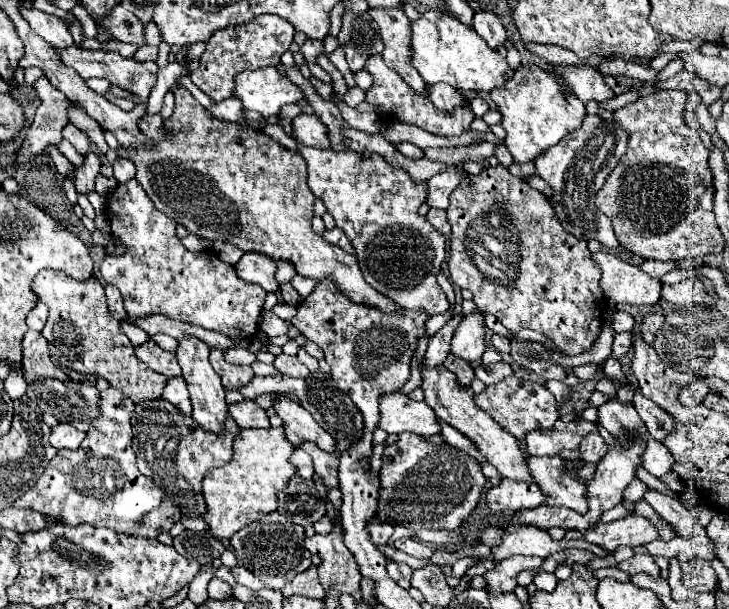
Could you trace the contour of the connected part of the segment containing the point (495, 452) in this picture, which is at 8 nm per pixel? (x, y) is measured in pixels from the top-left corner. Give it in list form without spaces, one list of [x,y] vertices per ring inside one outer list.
[[[419,365],[419,371],[421,371],[421,377],[425,377],[421,385],[421,389],[425,391],[425,403],[435,411],[439,419],[447,421],[449,425],[459,429],[463,435],[467,435],[477,445],[477,449],[489,459],[489,463],[497,467],[497,471],[503,477],[517,479],[517,481],[527,481],[531,477],[525,465],[525,459],[519,451],[519,441],[513,435],[509,435],[499,423],[495,423],[485,411],[475,407],[471,389],[461,389],[461,385],[457,385],[457,377],[453,377],[453,373],[449,373],[449,369],[445,369],[443,365],[437,365],[437,369],[421,369]]]

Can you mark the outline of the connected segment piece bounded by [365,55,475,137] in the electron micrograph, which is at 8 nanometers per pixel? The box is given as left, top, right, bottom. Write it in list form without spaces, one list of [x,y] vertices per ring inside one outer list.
[[[375,55],[375,57],[369,57],[367,59],[367,65],[365,69],[373,75],[373,85],[371,89],[367,91],[367,101],[373,103],[373,105],[381,105],[385,107],[385,111],[389,115],[393,115],[397,121],[403,121],[403,123],[413,123],[433,135],[441,135],[441,137],[459,137],[463,135],[465,131],[469,131],[469,125],[473,121],[473,113],[469,109],[455,109],[451,115],[449,113],[443,113],[439,111],[427,97],[421,97],[417,95],[401,77],[397,71],[389,69],[383,61],[381,55]]]

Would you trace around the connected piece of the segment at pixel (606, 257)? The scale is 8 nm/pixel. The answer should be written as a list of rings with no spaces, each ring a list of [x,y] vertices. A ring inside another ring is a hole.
[[[605,251],[593,253],[591,257],[603,271],[601,289],[611,303],[651,305],[661,299],[661,281],[643,273],[637,265]]]

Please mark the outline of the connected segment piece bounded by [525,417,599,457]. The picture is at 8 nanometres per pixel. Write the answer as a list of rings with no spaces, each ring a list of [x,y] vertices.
[[[581,417],[579,421],[565,423],[557,419],[557,423],[547,431],[527,433],[525,445],[529,455],[553,457],[553,455],[559,455],[561,451],[577,451],[581,445],[581,439],[589,433],[599,433],[597,421],[587,421]]]

